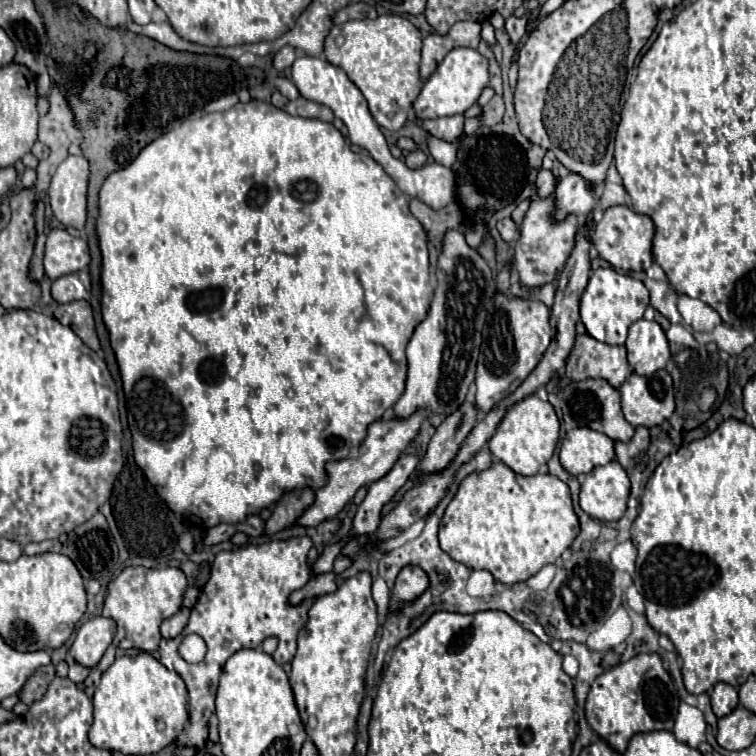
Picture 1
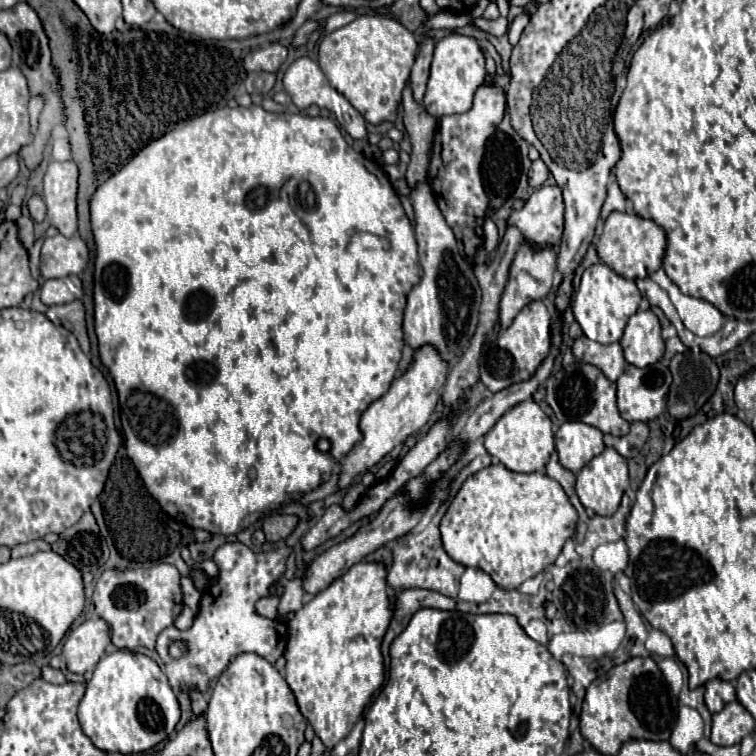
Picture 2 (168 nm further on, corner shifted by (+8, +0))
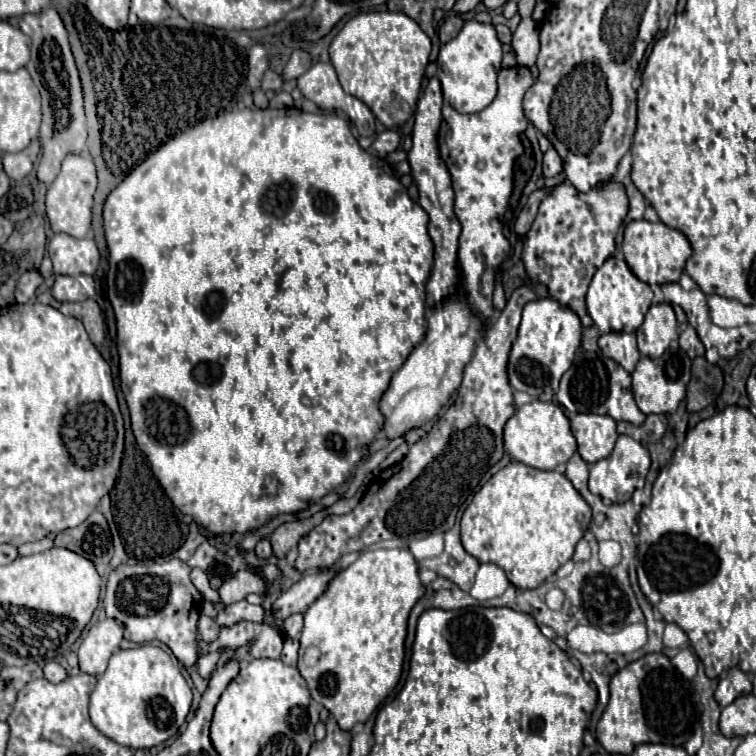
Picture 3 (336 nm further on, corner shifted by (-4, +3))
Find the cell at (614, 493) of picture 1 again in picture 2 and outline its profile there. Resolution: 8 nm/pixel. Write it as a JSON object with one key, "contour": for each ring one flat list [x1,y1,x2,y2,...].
{"contour":[[606,447,598,457,594,457,588,465,582,467,578,473,576,481,576,493,586,509,592,509,596,515,614,515,624,491,630,485,630,475,628,475,628,465,626,459,612,447]]}

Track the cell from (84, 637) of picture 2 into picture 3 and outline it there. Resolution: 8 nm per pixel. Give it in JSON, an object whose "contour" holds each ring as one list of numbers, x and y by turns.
{"contour":[[112,618,96,622,78,646,80,670,86,674,102,674,114,648,118,648,122,642,122,632,122,624]]}

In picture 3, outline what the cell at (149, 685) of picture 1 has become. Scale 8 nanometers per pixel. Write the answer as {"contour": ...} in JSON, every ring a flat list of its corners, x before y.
{"contour":[[146,644,130,650,118,650,112,654,106,672,98,678,98,684,90,696,90,720,104,736,112,738,114,742,128,746,132,750,138,748,148,750,152,746,166,742,178,732,178,728,184,724,190,712,190,704,192,704,192,690,186,684,180,670,172,664,170,654,158,646]]}

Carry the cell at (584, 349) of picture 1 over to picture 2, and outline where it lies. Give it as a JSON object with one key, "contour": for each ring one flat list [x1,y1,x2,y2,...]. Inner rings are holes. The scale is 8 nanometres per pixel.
{"contour":[[578,337,574,341,574,355,584,363,590,363,602,369,610,381,616,381,626,367,620,343,602,345,598,341,590,341,590,339,586,341,586,337],[586,343,588,343,588,349,586,349]]}

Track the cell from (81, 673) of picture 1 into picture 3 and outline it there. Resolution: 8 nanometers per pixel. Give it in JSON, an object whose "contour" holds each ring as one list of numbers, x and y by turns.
{"contour":[[48,662,44,666,44,678,50,682,64,682,64,678,68,678,68,672,58,662]]}

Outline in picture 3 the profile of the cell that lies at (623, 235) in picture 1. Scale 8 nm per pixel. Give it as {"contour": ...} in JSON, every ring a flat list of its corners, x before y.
{"contour":[[632,220,624,228,622,240,622,254,630,270,646,284,666,284,676,282,684,272,684,264,692,254,690,242,680,230,674,230,662,222,646,222,646,220]]}

